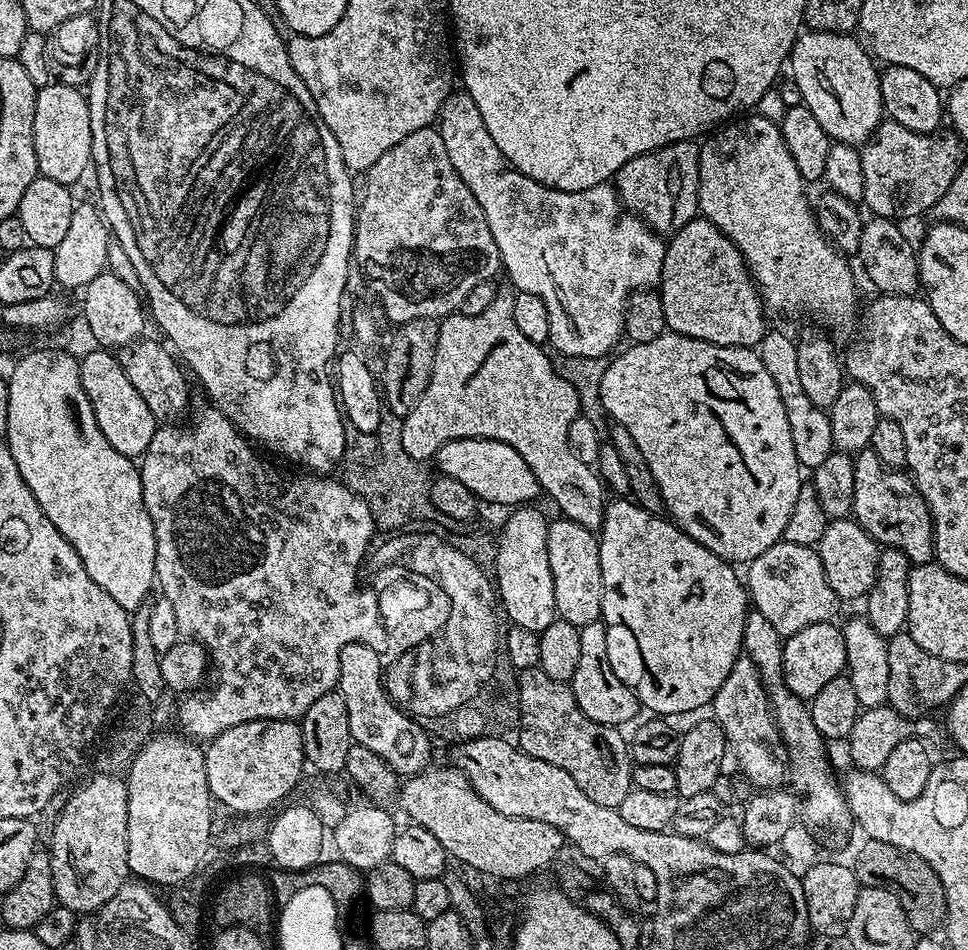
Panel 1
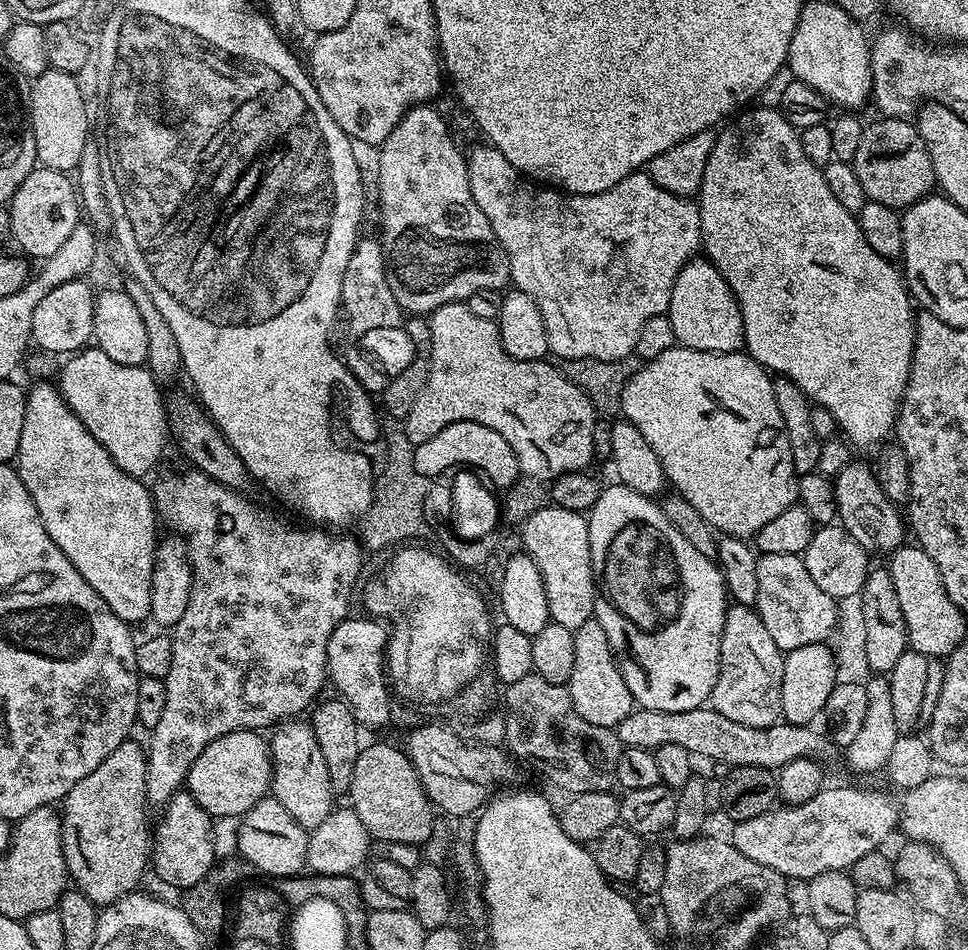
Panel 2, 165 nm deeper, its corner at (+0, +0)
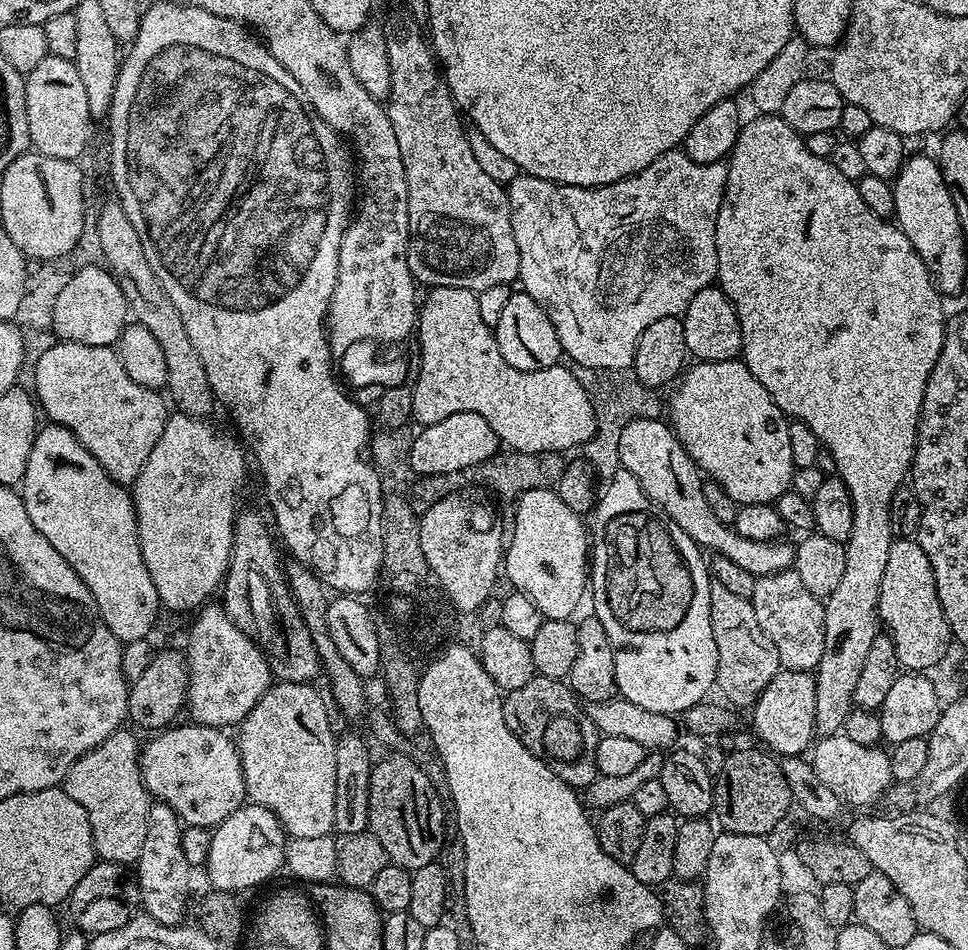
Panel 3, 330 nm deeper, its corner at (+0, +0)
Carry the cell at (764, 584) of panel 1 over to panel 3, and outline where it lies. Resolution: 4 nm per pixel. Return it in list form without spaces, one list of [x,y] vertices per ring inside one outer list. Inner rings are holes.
[[[796,571],[759,577],[751,602],[754,615],[758,618],[758,626],[766,630],[766,638],[770,638],[770,642],[774,642],[774,650],[778,650],[781,669],[812,672],[819,668],[822,650],[826,650],[824,600],[806,590]]]

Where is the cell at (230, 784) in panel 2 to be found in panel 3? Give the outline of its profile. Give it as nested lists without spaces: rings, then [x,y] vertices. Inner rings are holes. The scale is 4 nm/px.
[[[177,723],[157,731],[153,735],[156,737],[143,745],[140,773],[148,787],[149,797],[170,806],[187,827],[212,830],[245,803],[240,751],[227,731],[205,724],[187,723]]]

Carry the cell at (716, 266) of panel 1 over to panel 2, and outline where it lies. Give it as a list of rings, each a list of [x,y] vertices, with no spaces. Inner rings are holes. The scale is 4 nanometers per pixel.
[[[693,258],[685,264],[674,282],[666,313],[674,326],[676,344],[703,352],[739,352],[744,348],[742,314],[726,278],[707,258]]]

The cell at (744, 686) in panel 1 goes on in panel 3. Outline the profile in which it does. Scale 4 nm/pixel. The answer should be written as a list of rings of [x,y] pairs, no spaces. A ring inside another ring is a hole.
[[[712,580],[710,590],[710,626],[714,646],[718,646],[715,687],[718,692],[720,688],[725,696],[723,699],[729,705],[740,710],[747,709],[756,703],[762,690],[766,690],[766,686],[770,686],[773,678],[782,671],[778,650],[774,650],[774,642],[766,638],[766,630],[758,626],[751,600],[738,598],[738,594],[726,590],[726,586],[717,580]]]

